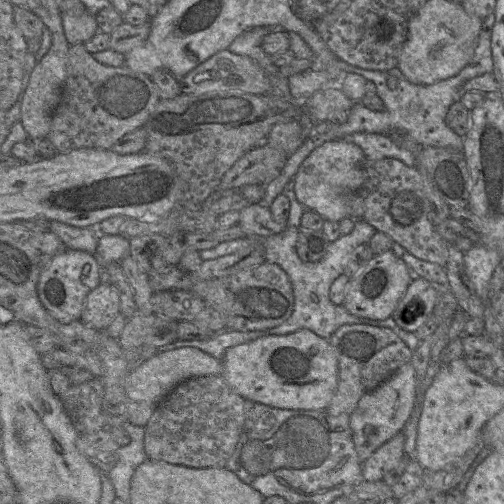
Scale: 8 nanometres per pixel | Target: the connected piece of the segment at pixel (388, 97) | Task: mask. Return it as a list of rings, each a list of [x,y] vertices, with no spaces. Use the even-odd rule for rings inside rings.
[[[494,13],[483,20],[474,54],[470,62],[457,75],[446,80],[438,81],[434,84],[413,84],[405,78],[399,67],[392,68],[388,71],[366,70],[352,66],[341,60],[342,70],[347,73],[359,74],[366,80],[375,84],[377,96],[383,101],[384,109],[381,111],[374,111],[366,108],[360,102],[355,102],[348,112],[347,121],[341,125],[336,125],[329,121],[316,123],[309,114],[302,114],[297,121],[301,122],[306,131],[306,140],[300,148],[288,158],[280,174],[265,186],[264,196],[259,203],[270,208],[274,199],[278,195],[283,194],[282,192],[286,184],[294,178],[302,162],[314,149],[327,141],[342,139],[359,146],[363,150],[366,159],[398,159],[409,167],[416,166],[414,154],[397,144],[388,135],[384,134],[404,132],[422,147],[446,147],[463,152],[464,138],[457,135],[446,124],[446,114],[453,103],[459,102],[463,94],[462,87],[468,80],[486,73],[493,73],[494,64],[492,58],[491,37],[495,20],[496,17]],[[391,76],[396,77],[398,80],[398,86],[395,90],[391,90],[387,86],[387,81]]]

